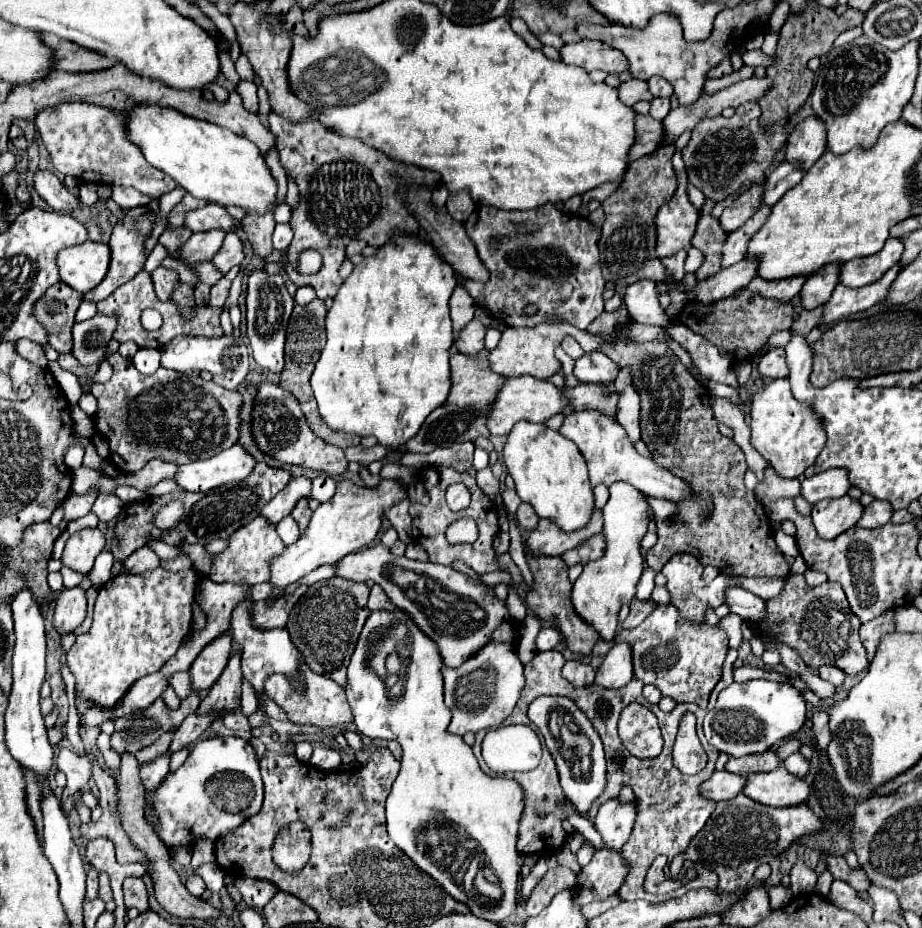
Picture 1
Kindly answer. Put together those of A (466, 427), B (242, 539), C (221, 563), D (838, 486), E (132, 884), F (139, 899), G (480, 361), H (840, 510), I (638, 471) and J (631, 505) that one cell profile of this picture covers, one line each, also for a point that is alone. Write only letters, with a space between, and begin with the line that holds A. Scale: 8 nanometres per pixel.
A G
B C
D
E F
H
I
J

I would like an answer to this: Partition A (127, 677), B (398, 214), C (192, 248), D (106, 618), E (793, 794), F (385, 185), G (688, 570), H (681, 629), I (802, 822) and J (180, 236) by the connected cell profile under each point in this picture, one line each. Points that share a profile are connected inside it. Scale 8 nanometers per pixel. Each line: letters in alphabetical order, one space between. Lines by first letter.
A D
B F
C
E
G
H
I
J

